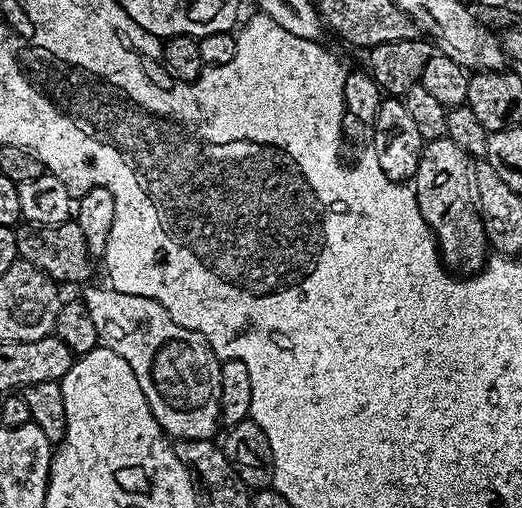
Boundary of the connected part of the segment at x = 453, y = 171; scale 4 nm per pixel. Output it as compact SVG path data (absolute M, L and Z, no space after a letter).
M447 138L428 141L421 149L411 187L417 193L417 205L437 240L437 251L446 269L461 278L480 272L487 259L487 237L473 190L471 157Z

